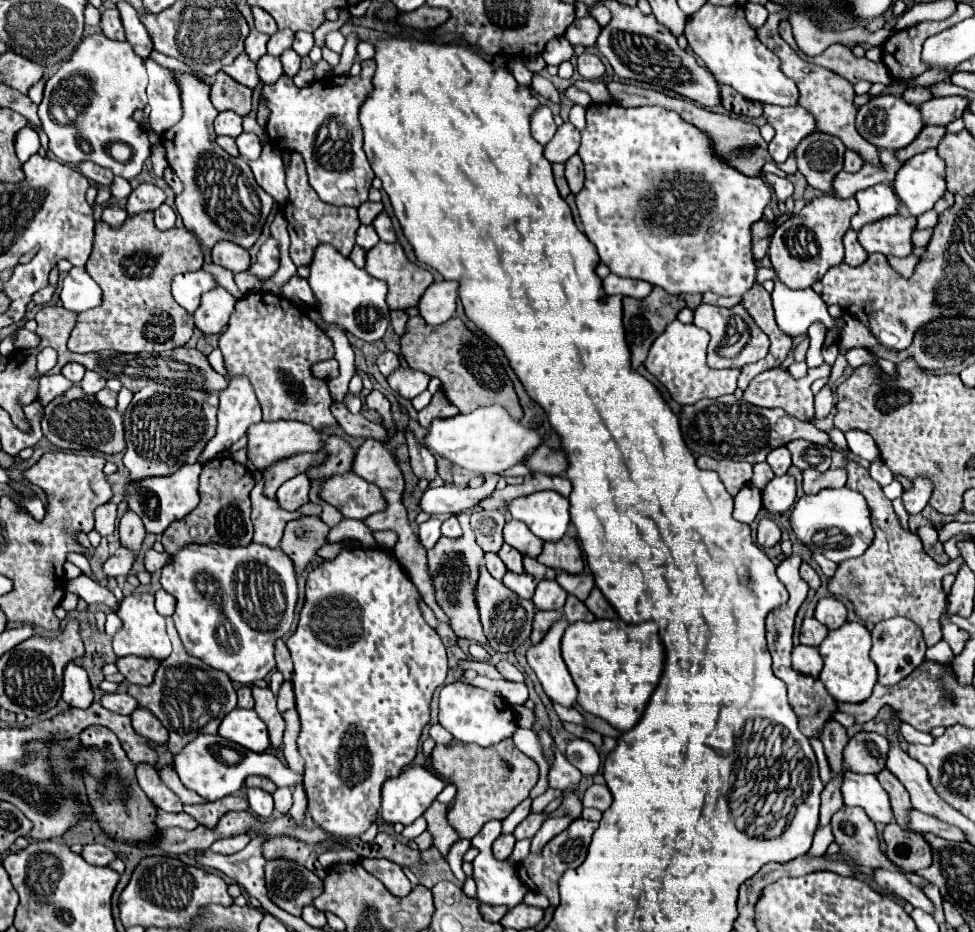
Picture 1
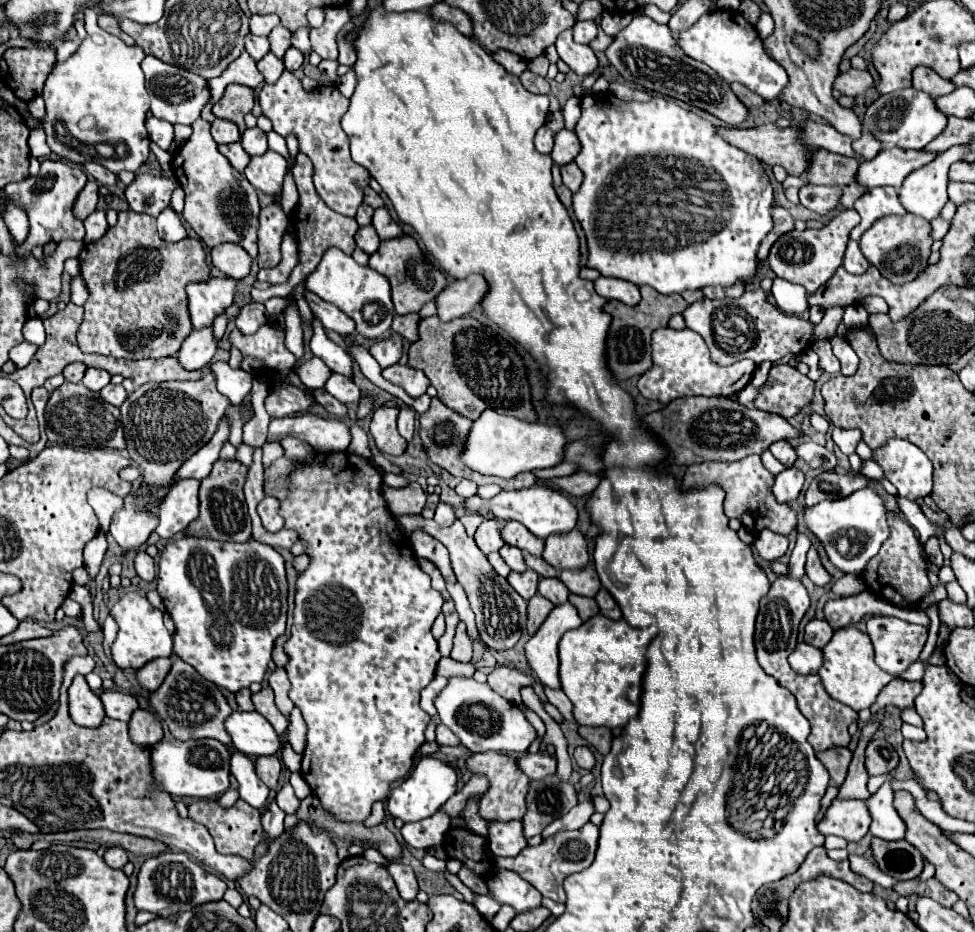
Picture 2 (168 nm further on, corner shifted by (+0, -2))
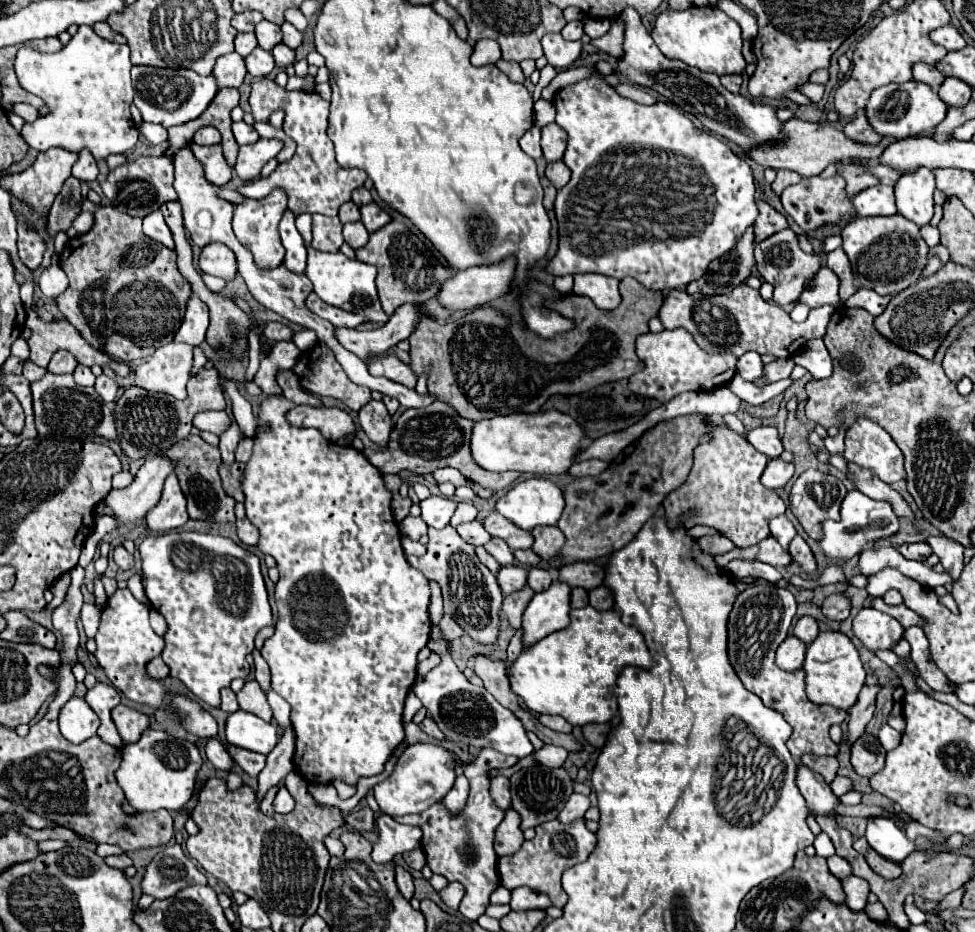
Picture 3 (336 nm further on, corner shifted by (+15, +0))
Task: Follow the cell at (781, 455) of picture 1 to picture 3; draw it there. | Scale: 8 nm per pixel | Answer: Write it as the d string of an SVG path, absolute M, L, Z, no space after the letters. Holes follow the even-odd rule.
M759 426L747 434L747 440L767 458L779 458L783 452L783 444L775 426Z

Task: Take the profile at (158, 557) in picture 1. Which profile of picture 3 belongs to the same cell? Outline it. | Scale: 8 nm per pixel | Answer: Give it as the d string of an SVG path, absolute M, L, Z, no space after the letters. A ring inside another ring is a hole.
M117 546L113 550L113 560L115 564L121 568L121 570L131 570L133 568L133 556L123 548L123 546Z

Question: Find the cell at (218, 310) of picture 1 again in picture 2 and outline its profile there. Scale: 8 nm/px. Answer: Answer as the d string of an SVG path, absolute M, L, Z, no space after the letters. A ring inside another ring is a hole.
M212 328L192 330L192 334L182 342L178 352L178 362L184 370L206 370L216 354L216 342Z

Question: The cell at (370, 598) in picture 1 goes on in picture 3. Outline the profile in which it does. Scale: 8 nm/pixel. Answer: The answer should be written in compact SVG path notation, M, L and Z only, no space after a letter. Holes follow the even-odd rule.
M271 396L261 402L261 424L271 424L269 432L255 434L253 456L247 462L245 476L241 480L241 488L245 492L245 510L247 518L259 528L259 550L263 554L271 554L277 560L279 582L275 590L275 602L279 608L279 618L275 624L275 634L265 640L261 654L267 660L273 676L271 688L291 704L291 724L295 730L295 756L293 766L299 776L303 776L311 784L331 784L335 780L343 780L349 786L355 786L363 776L375 776L385 770L385 762L393 754L393 750L405 740L405 724L403 724L403 702L417 678L417 652L429 642L429 598L431 590L427 578L409 566L401 548L401 534L391 510L391 494L387 492L381 472L365 460L361 452L353 446L339 446L337 442L325 440L315 428L295 428L285 420L287 410L293 408L283 396Z

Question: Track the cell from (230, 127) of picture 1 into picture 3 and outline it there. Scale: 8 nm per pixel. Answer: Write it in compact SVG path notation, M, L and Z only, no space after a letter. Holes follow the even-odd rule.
M199 128L193 136L193 142L195 144L219 144L221 142L221 134L215 130L215 128Z

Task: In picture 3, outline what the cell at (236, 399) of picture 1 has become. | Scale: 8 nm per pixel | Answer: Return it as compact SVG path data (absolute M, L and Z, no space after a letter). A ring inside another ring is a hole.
M155 456L155 458L147 458L145 464L139 468L139 472L135 474L135 480L131 482L131 486L127 488L113 488L109 492L109 496L105 496L105 504L109 508L113 508L113 516L103 516L101 520L95 522L95 532L93 536L97 538L103 538L107 532L117 532L121 526L135 526L139 520L145 518L145 514L157 504L157 500L161 498L161 488L163 488L163 482L169 474L173 474L177 468L177 462L171 460L171 458L165 458L165 456Z

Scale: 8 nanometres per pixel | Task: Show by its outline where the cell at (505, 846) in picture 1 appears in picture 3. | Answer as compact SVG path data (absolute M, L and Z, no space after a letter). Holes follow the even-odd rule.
M507 810L503 822L497 826L497 832L495 832L495 852L497 852L497 856L515 854L521 848L525 838L523 838L523 832L521 832L519 824L521 824L519 814L515 810Z

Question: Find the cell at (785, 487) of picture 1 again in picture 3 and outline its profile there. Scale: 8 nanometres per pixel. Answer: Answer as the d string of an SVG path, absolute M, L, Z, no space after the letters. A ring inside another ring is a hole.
M775 458L775 460L769 460L769 464L761 476L761 484L765 488L779 490L791 480L791 476L793 476L793 464L787 464L781 458Z

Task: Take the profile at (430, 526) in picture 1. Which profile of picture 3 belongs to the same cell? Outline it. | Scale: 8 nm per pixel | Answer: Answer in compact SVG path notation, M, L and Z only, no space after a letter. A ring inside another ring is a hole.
M429 496L421 500L421 518L427 526L445 528L455 512L455 502L445 496Z

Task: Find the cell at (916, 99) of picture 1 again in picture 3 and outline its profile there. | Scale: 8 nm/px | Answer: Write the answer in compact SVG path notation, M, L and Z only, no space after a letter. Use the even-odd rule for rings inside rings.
M919 62L919 64L913 64L913 80L929 84L933 90L937 90L939 84L945 80L945 76L935 66Z

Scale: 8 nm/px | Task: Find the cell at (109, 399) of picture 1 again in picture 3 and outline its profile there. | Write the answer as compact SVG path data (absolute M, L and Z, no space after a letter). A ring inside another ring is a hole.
M105 374L103 376L99 376L97 378L97 382L95 382L95 392L105 400L105 402L113 402L115 400L115 396L117 396L117 382L113 382L111 378L107 378Z

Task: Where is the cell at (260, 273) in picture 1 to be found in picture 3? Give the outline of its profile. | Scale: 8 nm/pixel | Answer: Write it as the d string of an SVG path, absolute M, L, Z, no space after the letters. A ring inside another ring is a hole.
M273 190L269 196L261 200L245 200L243 204L235 206L235 216L233 216L233 230L237 240L253 254L255 264L261 268L275 268L283 262L285 248L279 240L279 220L287 208L287 196L283 190Z

